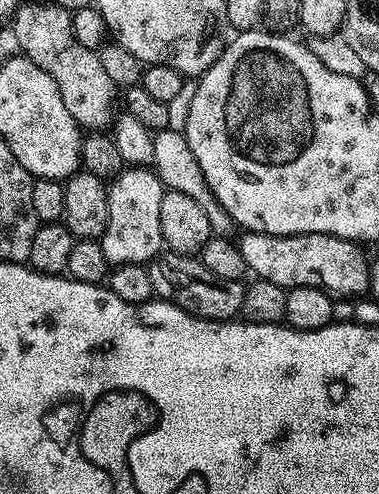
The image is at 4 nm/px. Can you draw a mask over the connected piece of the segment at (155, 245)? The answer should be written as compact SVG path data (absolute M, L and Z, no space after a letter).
M126 167L108 185L108 227L101 237L107 266L146 265L163 252L160 199L164 186L150 167Z

